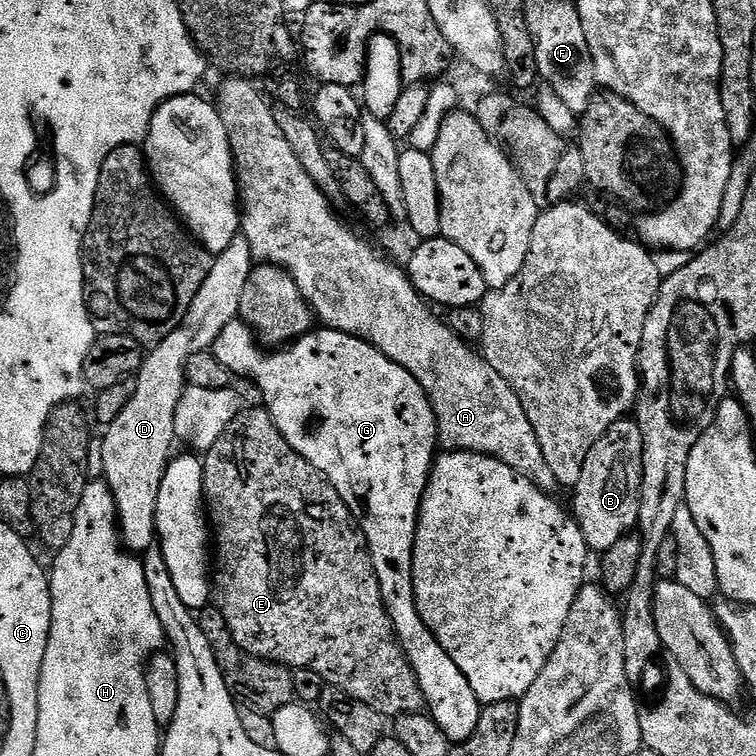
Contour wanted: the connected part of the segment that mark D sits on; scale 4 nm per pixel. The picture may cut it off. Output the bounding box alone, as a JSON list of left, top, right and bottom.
[99,234,253,554]

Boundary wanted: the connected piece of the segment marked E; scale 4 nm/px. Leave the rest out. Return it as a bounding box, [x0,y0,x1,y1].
[203,406,426,718]

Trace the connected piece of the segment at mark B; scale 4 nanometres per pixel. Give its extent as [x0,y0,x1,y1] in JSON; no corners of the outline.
[571,418,644,554]

